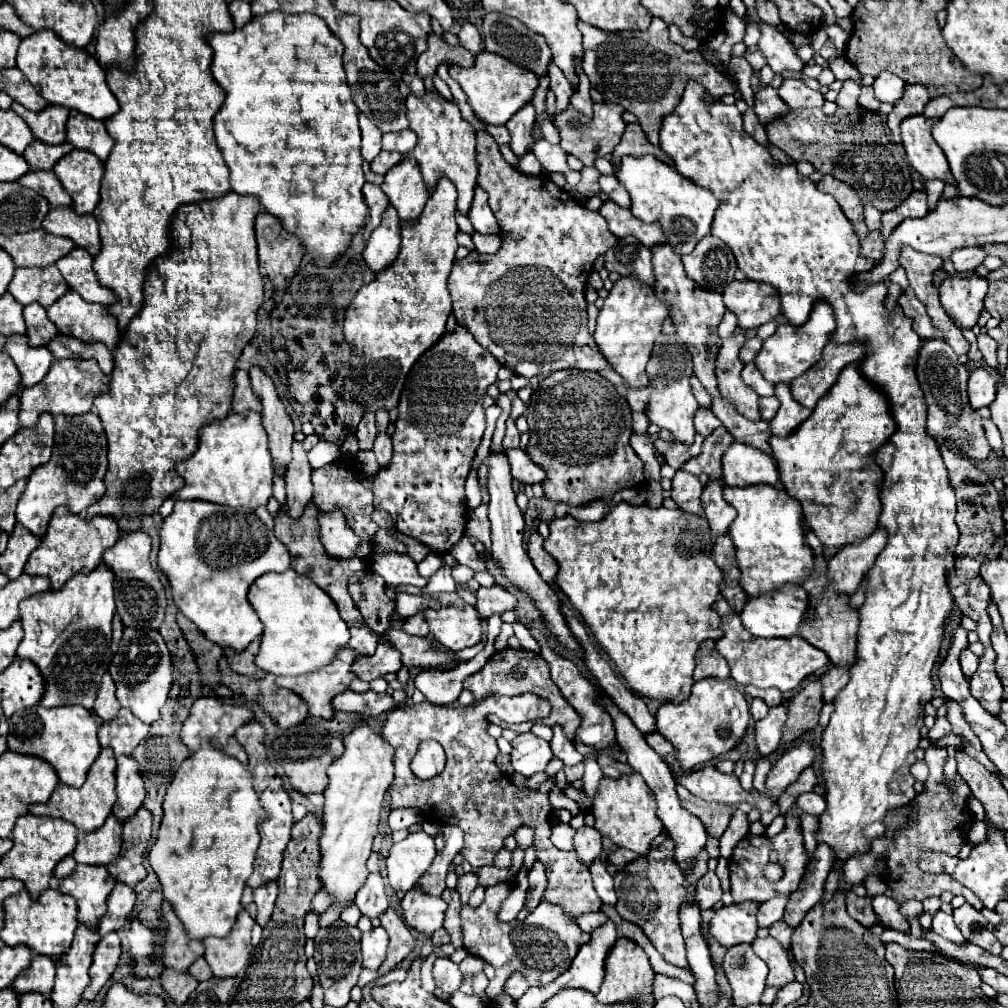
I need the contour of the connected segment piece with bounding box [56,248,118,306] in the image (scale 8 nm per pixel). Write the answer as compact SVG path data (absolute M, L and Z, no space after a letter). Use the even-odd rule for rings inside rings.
M74 248L70 254L56 262L56 268L68 282L70 290L78 292L86 302L98 302L104 306L118 302L118 296L110 288L100 286L92 270L92 256L84 248Z

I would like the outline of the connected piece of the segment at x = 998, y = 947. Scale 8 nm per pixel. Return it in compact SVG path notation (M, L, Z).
M982 928L976 934L972 934L968 940L993 955L1000 955L1003 949L1002 944L996 940L996 936L990 930L986 930L986 928Z

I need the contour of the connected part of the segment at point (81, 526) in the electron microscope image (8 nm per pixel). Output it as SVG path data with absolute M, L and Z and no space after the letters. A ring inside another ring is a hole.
M60 506L54 510L48 532L42 538L40 546L30 554L24 572L32 576L48 576L52 588L60 590L74 574L92 572L102 562L104 550L114 546L118 538L120 538L120 528L116 518L100 514L86 520L80 514L74 514L68 506Z

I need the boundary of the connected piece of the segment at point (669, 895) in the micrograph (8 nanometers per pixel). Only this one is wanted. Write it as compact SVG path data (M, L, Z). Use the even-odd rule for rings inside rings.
M666 838L658 848L638 856L634 862L626 864L618 870L614 876L614 890L618 894L616 910L618 914L640 926L644 934L650 938L650 942L656 946L656 950L664 956L666 962L684 968L690 972L690 966L686 962L686 950L684 950L684 938L680 932L680 906L684 902L694 900L694 886L708 870L708 852L703 848L696 857L690 870L682 870L674 858L674 842Z

